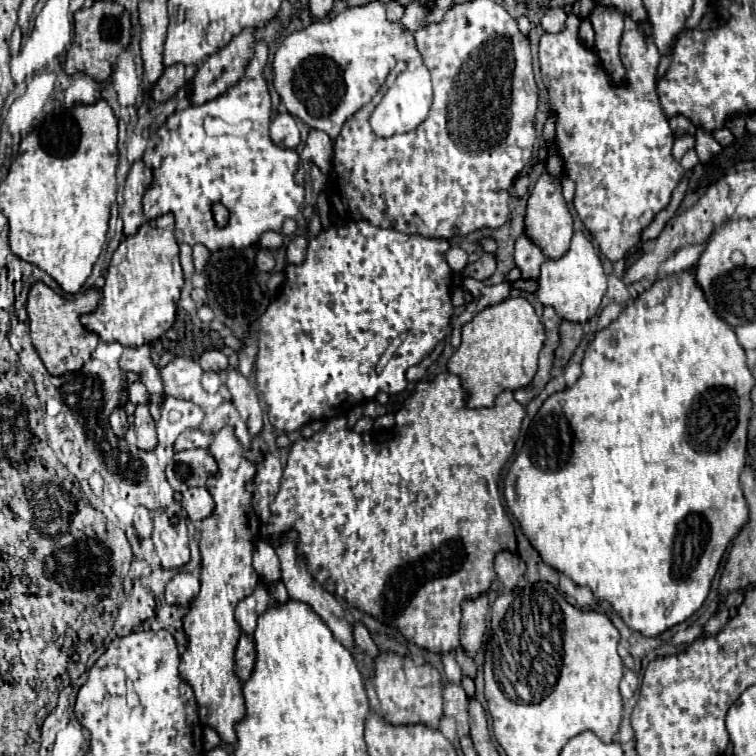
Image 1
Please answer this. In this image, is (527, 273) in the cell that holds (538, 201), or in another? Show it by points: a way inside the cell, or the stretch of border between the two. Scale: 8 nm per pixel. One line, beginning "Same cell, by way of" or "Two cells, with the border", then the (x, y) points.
Two cells, with the border (523, 234), (526, 234), (530, 238), (530, 241), (532, 241), (534, 245), (537, 245), (542, 250), (542, 253), (547, 257), (547, 259)

